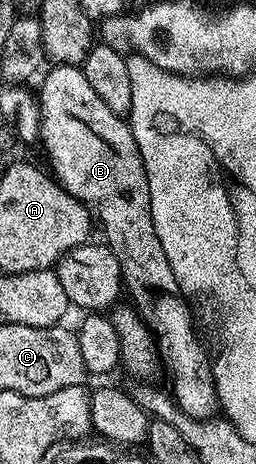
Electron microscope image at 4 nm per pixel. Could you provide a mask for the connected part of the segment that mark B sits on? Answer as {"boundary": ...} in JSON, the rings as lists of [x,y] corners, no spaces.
{"boundary":[[[58,64],[49,67],[40,88],[39,143],[44,143],[48,155],[47,167],[56,183],[78,198],[90,209],[104,227],[103,243],[118,258],[120,278],[125,293],[132,295],[131,303],[141,319],[151,329],[159,359],[172,371],[171,399],[195,420],[208,421],[221,411],[220,399],[212,373],[213,361],[196,337],[188,304],[181,295],[174,270],[162,251],[162,242],[154,234],[154,222],[150,214],[150,186],[127,119],[114,114],[98,98],[98,94],[86,82],[83,67],[74,64]]]}

